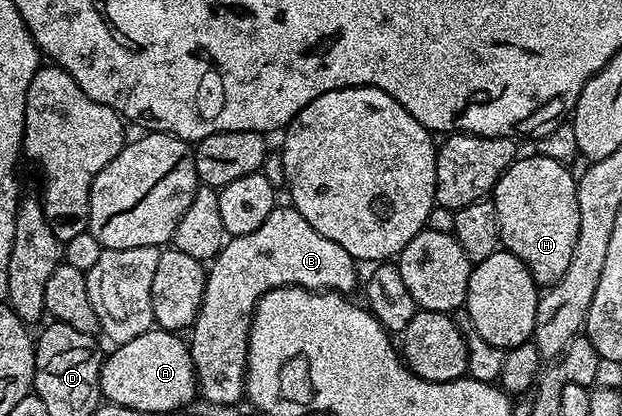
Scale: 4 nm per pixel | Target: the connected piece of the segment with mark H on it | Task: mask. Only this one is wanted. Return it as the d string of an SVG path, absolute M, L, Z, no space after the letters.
M534 153L528 155L528 159L516 158L503 170L503 176L497 181L493 192L493 202L499 218L502 246L525 264L536 283L550 285L561 281L565 269L569 269L573 245L577 245L577 233L581 225L581 217L577 213L577 179L574 174L571 176L572 168L568 164L549 161L549 157Z

